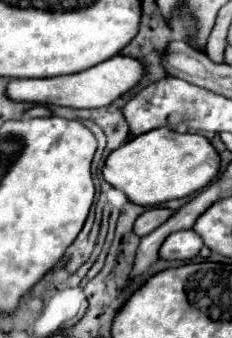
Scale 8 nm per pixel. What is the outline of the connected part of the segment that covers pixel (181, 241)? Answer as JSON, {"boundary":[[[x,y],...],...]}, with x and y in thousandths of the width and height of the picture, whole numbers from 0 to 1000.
{"boundary":[[[772,680],[720,698],[685,757],[720,769],[815,769],[841,763],[866,734],[875,734],[875,704],[841,680]]]}

